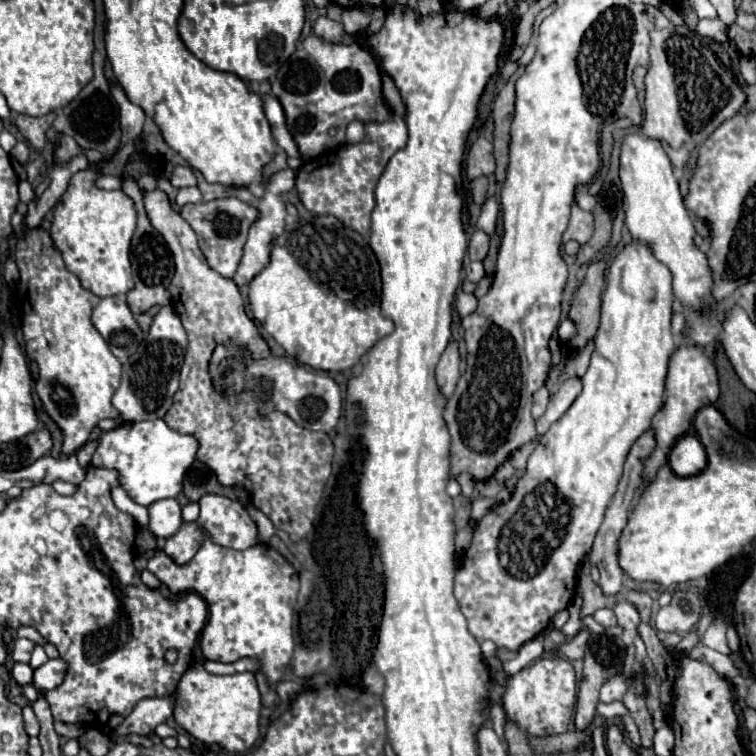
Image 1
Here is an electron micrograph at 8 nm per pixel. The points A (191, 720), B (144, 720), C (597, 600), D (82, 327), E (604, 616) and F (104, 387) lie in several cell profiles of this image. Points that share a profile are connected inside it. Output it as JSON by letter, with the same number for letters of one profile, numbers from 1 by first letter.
{"A":1,"B":2,"C":3,"D":4,"E":5,"F":4}

